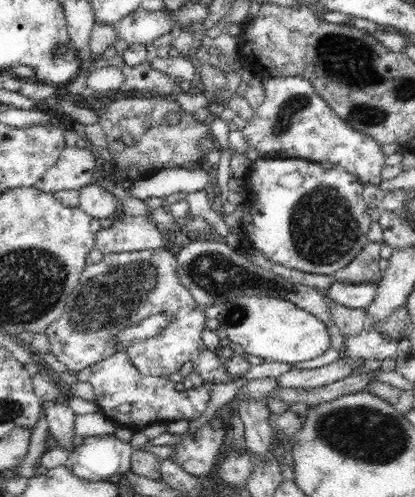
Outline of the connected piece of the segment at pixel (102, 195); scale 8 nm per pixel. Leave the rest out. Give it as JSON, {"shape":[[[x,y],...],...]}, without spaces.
{"shape":[[[90,183],[79,190],[79,207],[86,214],[98,219],[112,218],[117,210],[117,197],[98,183]]]}

